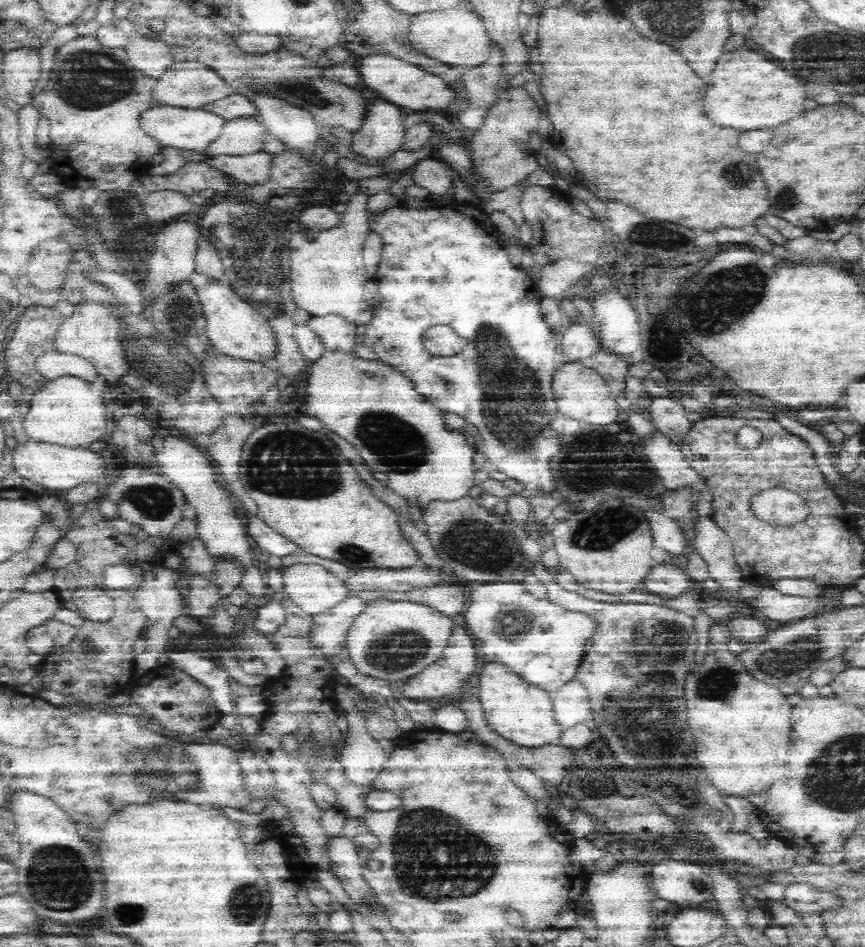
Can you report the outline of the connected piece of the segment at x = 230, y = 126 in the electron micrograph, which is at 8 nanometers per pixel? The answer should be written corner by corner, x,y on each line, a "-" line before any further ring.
234,120
225,122
222,133
205,149
208,157
246,156
263,151
266,132
259,120

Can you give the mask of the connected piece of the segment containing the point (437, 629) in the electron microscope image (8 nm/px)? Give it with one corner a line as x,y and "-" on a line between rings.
371,599
349,628
345,650
360,674
400,685
438,662
448,647
452,628
451,619
430,606
406,600

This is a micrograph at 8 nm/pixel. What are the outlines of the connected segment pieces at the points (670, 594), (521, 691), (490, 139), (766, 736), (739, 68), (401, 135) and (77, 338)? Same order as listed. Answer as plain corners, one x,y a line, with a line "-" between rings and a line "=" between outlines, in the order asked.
670,560
651,569
651,573
644,582
648,592
666,596
666,598
676,598
676,596
682,596
684,592
688,592
692,586
696,586
694,582
688,580
687,573
684,574
680,568
676,568
672,564
680,564
680,562
=
500,662
485,664
476,681
484,719
494,733
518,746
538,748
557,744
563,731
554,724
552,702
544,690
522,682
522,678
518,678
509,666
=
523,87
496,88
496,99
491,104
483,124
469,133
472,163
476,171
492,190
501,191
509,186
524,182
539,168
535,152
530,146
532,132
538,132
541,111
534,98
=
728,619
716,621
716,623
714,623
711,626
710,630
708,630
708,644
705,645
704,662
702,662
702,664
698,664
698,666
696,666
694,670
690,670
693,667
693,665
695,665
695,662
694,662
694,664
690,666
688,672
686,672
686,676
684,676
683,697
685,698
686,704
688,706
687,714
688,714
688,722
690,722
689,728
692,730
692,732
694,732
694,736
696,736
696,752
698,752
697,758
698,760
700,760
700,764
704,766
704,772
706,772
707,780
709,780
709,782
713,785
714,788
718,788
718,790
720,790
720,792
724,792
724,794
734,794
734,796
748,796
750,792
760,792
762,788
766,790
768,786
772,786
772,782
776,782
776,778
778,778
778,774
780,774
778,770
780,770
780,768
784,768
784,764
786,764
786,756
788,756
788,742
790,742
790,732
792,732
792,718
790,718
790,714
791,714
791,710
793,709
793,706
790,705
788,698
786,698
786,696
782,694
782,691
777,686
770,686
769,683
762,682
762,680
758,680
758,677
754,676
750,672
750,668
748,668
748,665
744,665
744,661
742,661
742,656
733,654
732,652
730,652
730,650
728,650
728,644
731,639
731,633
727,630
727,628
725,628
724,622
728,622
=
746,47
722,54
710,78
704,110
716,126
734,130
776,128
804,112
804,86
790,76
790,72
766,60
758,52
746,50
=
362,82
354,84
352,88
356,89
363,96
363,100
365,100
365,114
363,115
362,125
353,134
353,156
358,154
369,159
384,160
385,157
389,157
396,151
401,150
406,133
406,128
404,127
405,116
408,112
395,106
395,104
382,100
=
88,301
74,307
73,313
60,325
55,336
54,348
57,353
86,359
94,367
94,372
102,376
110,388
114,388
127,373
118,332
120,323
112,315
108,315
106,305

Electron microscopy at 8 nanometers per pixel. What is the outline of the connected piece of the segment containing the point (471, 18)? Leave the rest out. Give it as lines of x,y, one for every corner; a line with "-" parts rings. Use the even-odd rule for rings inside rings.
462,6
442,10
442,12
428,12
420,14
412,20
410,25
410,44
424,52
426,56
440,60
451,67
464,67
471,69
486,62
488,50
490,50
490,38
486,34
482,18
478,18
474,12
468,12

